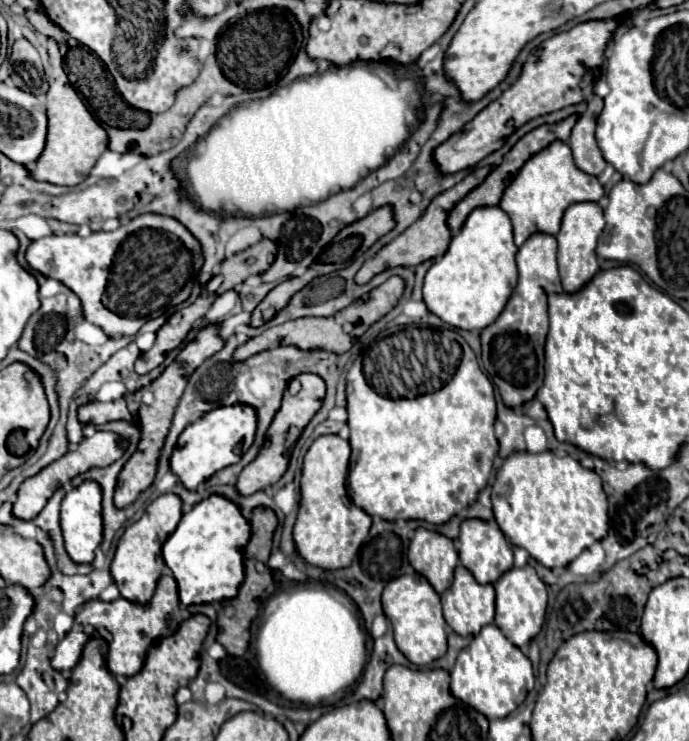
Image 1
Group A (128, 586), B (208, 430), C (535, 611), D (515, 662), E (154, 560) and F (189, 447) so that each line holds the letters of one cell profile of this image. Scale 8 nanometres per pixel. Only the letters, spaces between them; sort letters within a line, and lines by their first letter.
A E
B F
C
D

